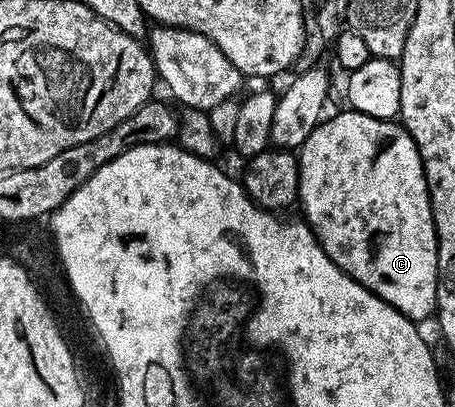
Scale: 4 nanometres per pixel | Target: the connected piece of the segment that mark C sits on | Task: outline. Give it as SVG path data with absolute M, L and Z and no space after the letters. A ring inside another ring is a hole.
M346 111L347 113L339 113L335 118L324 119L320 121L317 128L311 132L309 139L305 139L305 143L297 151L299 159L299 200L297 202L298 208L303 208L301 212L302 220L307 222L307 226L313 231L313 235L319 241L319 246L325 251L325 255L329 255L329 259L333 259L333 263L341 271L345 271L352 279L357 283L361 283L367 288L370 293L375 293L384 301L394 307L399 313L404 313L406 317L411 318L416 323L422 323L426 317L430 318L435 311L435 300L437 299L437 231L433 227L433 211L429 207L429 195L427 194L427 184L425 183L425 175L423 174L423 168L421 167L421 159L417 155L417 147L413 143L413 139L407 133L407 130L403 128L402 124L395 119L384 119L382 116L374 113L359 113L356 115L354 112Z

